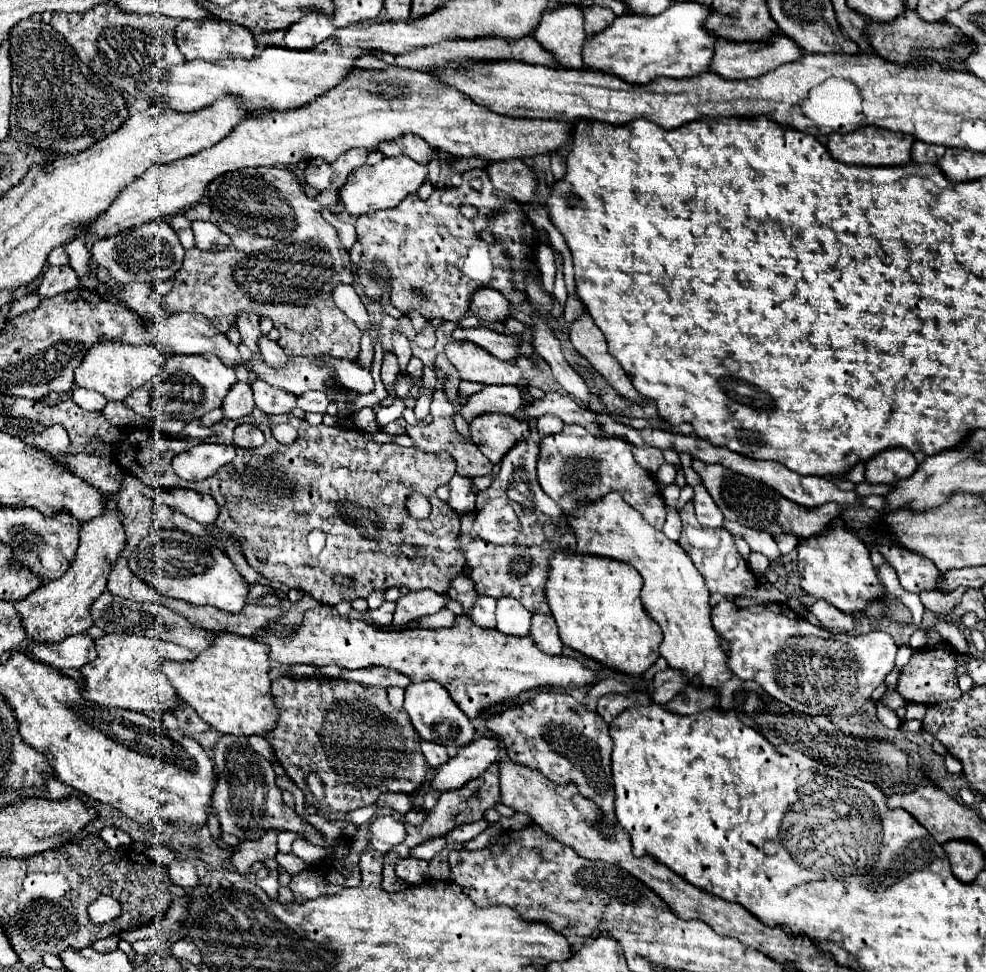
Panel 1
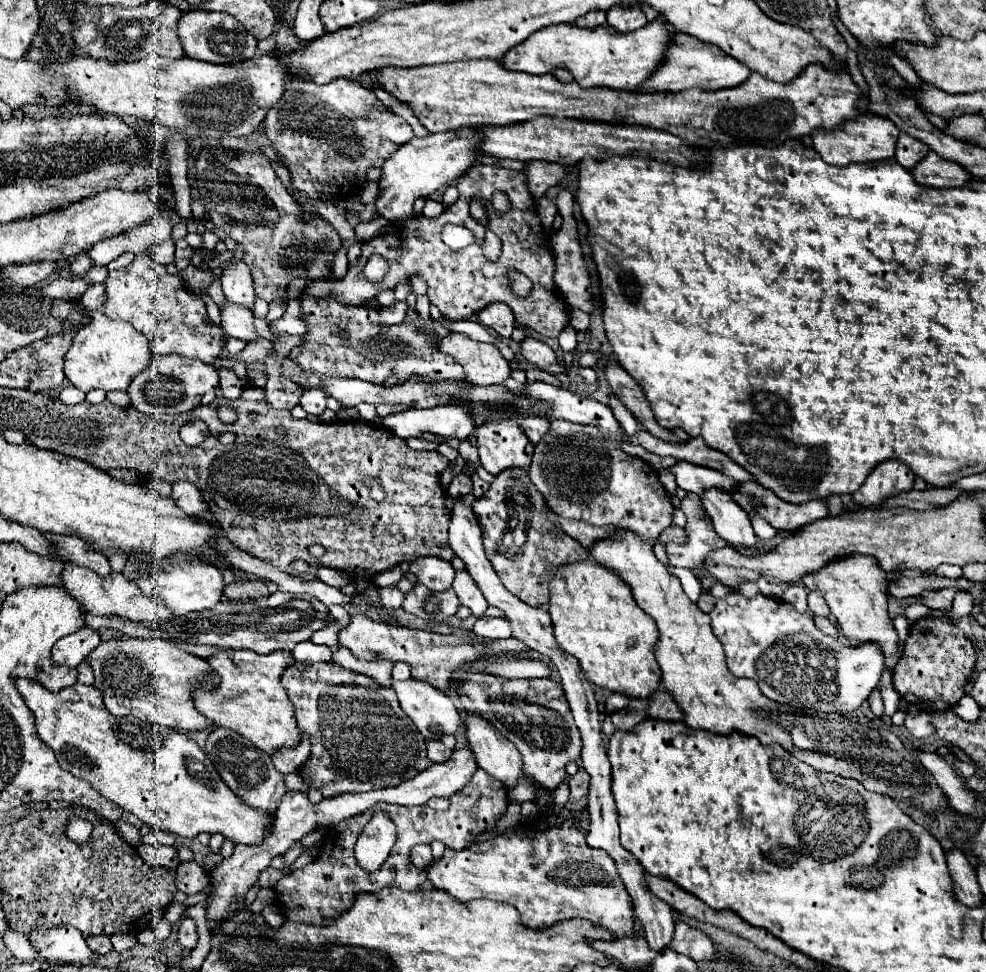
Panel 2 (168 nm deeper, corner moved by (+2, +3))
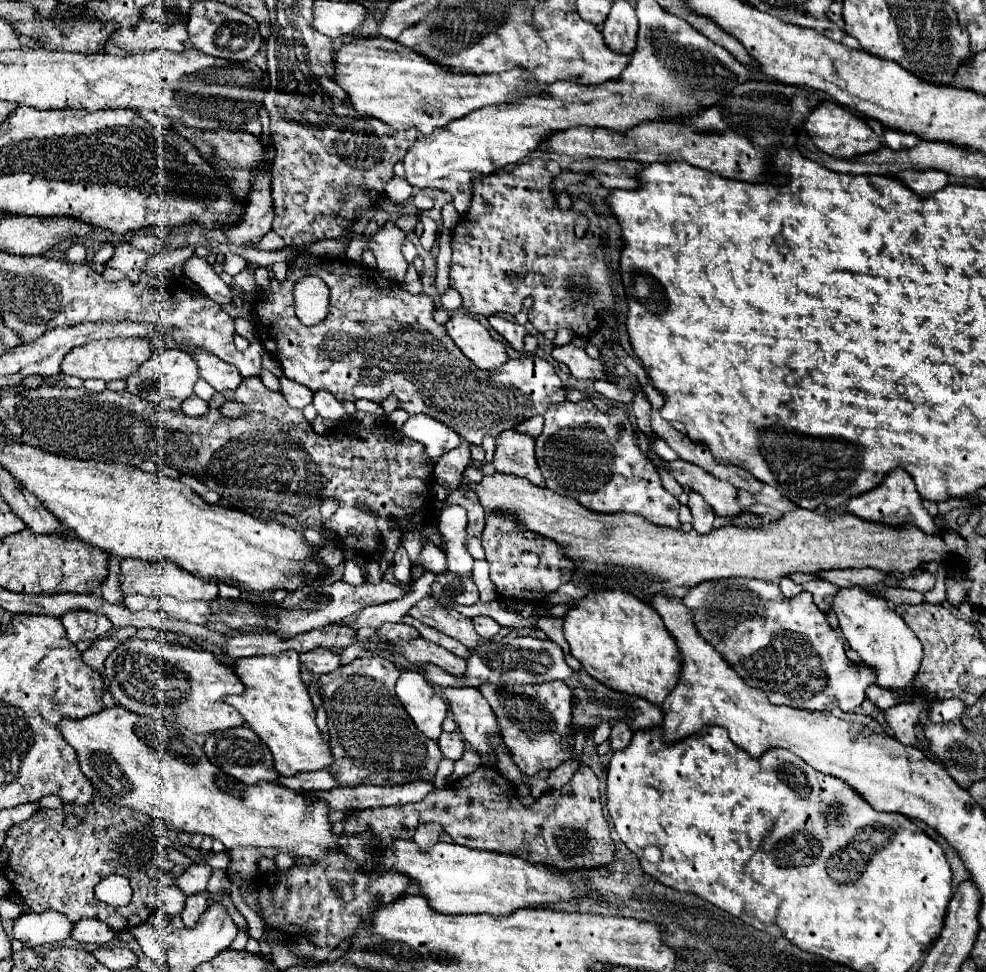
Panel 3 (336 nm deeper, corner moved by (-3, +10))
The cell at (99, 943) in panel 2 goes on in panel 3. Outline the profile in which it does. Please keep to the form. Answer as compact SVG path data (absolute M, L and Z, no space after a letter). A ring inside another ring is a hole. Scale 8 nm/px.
M86 918L86 920L76 922L72 938L78 940L80 944L98 944L98 946L102 946L102 944L112 942L116 938L116 934L104 922Z

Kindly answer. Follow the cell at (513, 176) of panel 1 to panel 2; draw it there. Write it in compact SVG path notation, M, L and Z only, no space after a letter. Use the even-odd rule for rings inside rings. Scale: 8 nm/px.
M531 161L527 163L525 173L529 177L531 195L539 199L545 195L549 187L555 187L567 175L567 167L559 163L549 163L549 161Z

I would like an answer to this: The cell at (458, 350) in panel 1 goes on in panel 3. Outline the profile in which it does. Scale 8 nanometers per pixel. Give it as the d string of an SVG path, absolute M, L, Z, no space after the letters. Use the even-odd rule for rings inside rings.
M456 312L446 322L446 330L454 344L482 370L496 370L506 360L506 348L500 340L494 340L490 330L482 326L472 314Z

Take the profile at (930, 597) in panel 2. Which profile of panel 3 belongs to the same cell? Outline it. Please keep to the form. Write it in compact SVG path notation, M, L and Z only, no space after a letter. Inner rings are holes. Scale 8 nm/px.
M918 572L918 574L912 574L912 576L906 576L900 586L904 588L910 588L910 590L916 590L920 594L926 594L928 590L932 590L932 574L930 572Z

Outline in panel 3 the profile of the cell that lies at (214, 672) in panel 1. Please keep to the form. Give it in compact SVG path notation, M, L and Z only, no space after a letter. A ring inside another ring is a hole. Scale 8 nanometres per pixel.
M286 650L286 652L278 654L278 656L248 656L248 658L236 660L236 664L232 668L234 668L234 674L242 680L244 692L238 694L238 696L224 696L224 702L234 706L242 714L244 722L270 748L270 752L274 756L276 770L282 776L292 776L296 772L314 772L314 770L328 768L330 762L332 762L330 746L328 746L328 742L322 738L322 734L316 728L314 706L310 702L310 694L308 694L306 686L300 680L300 658L298 658L298 652L296 650Z

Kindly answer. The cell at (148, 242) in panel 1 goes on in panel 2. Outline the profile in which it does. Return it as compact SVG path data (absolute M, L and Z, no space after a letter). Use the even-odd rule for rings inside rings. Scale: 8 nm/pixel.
M169 239L161 241L149 249L149 255L161 265L169 265L169 263L173 263L173 257L175 257L175 245Z

